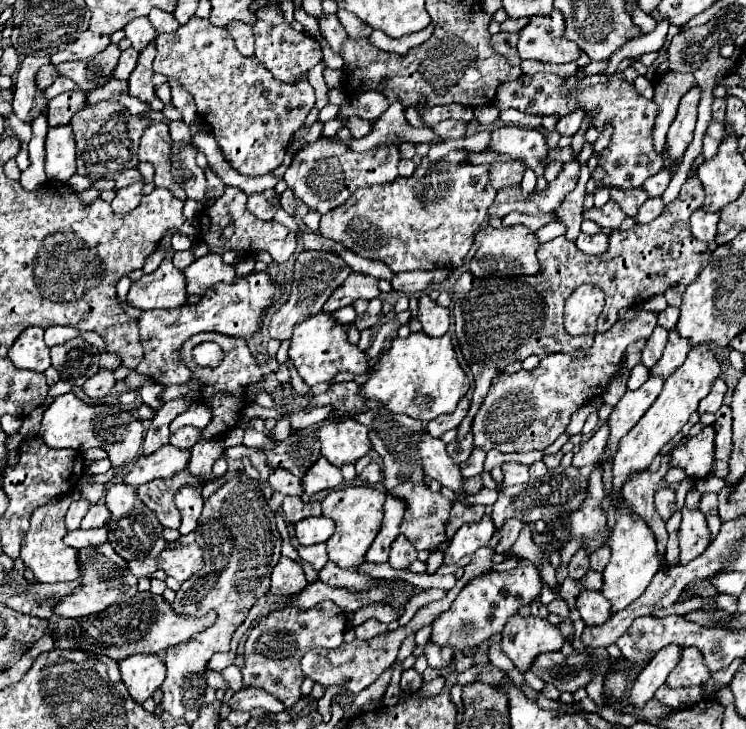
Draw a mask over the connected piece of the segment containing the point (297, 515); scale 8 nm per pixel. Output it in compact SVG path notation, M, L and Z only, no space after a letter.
M286 497L284 503L282 503L282 511L284 511L284 517L288 523L296 525L298 521L306 519L306 517L320 517L322 515L322 509L320 509L320 503L304 503L300 497Z

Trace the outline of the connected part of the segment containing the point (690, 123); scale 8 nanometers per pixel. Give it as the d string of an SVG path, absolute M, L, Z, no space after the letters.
M692 87L680 101L676 119L672 121L666 137L666 153L674 163L680 163L684 151L692 143L692 133L696 125L696 109L700 103L700 89Z

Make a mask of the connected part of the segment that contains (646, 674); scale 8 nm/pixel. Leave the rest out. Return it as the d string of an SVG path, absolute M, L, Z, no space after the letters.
M668 645L666 649L658 651L656 657L654 657L654 661L650 661L642 669L642 673L638 675L638 679L630 687L630 697L628 699L636 707L642 707L646 701L650 701L654 697L656 689L666 683L668 675L678 665L680 655L682 655L682 647L680 645Z

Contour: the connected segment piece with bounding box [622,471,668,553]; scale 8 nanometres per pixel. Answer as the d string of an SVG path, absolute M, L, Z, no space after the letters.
M640 471L640 473L636 473L634 477L630 477L630 479L624 483L624 487L622 487L622 493L624 493L626 501L630 503L632 511L634 511L636 515L640 515L640 517L650 525L650 529L654 531L660 553L666 551L668 533L666 533L666 523L664 523L664 519L662 519L662 517L658 515L658 511L654 509L654 493L656 493L658 483L662 481L664 475L666 475L666 471L656 471L656 473Z

